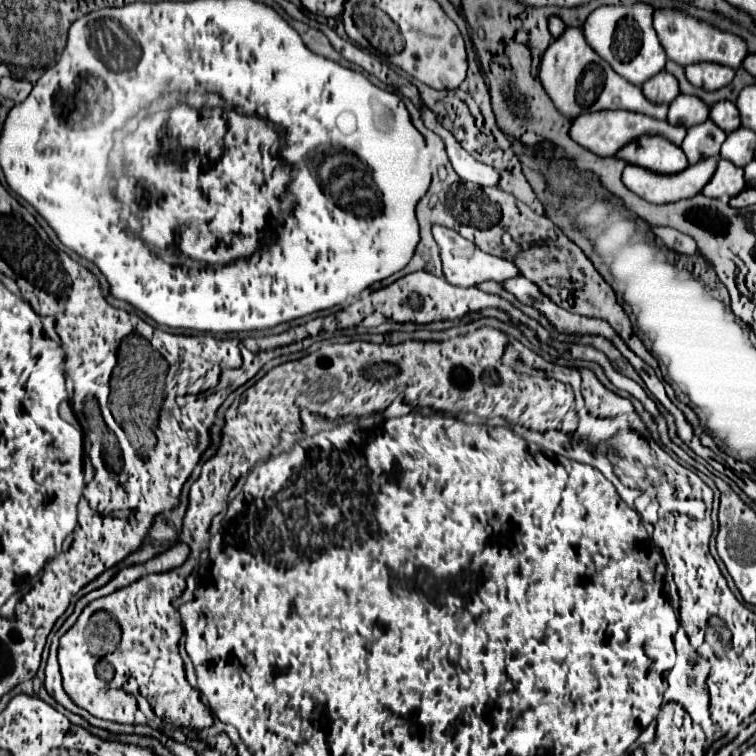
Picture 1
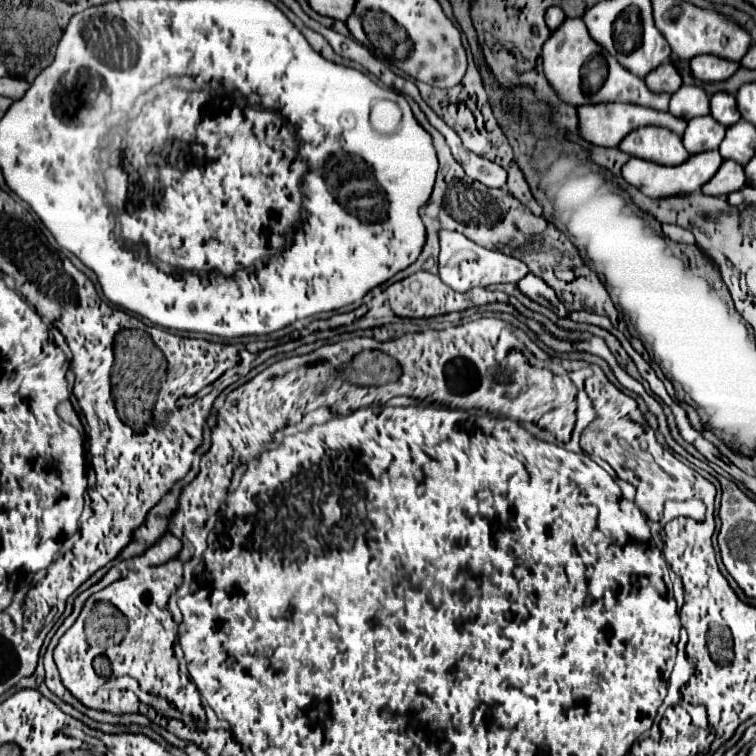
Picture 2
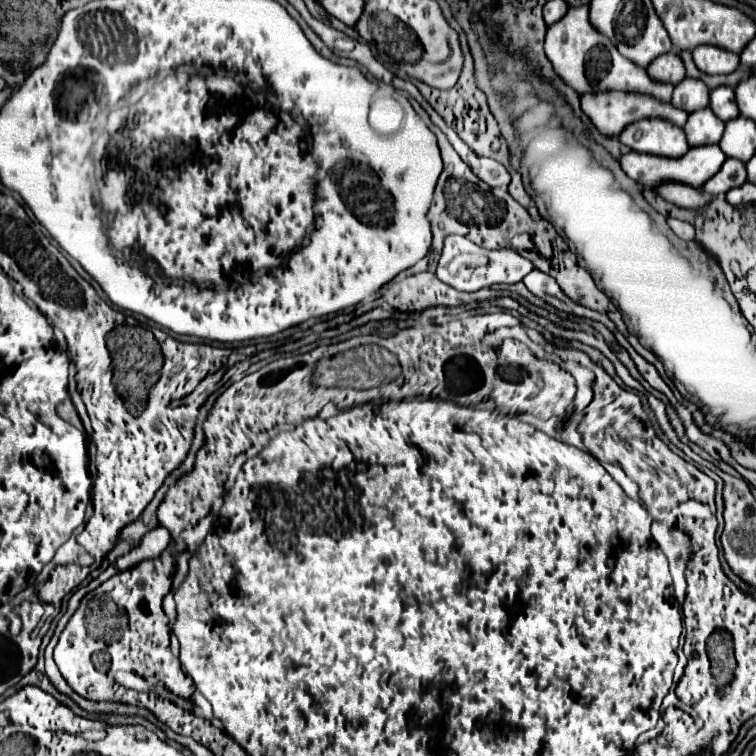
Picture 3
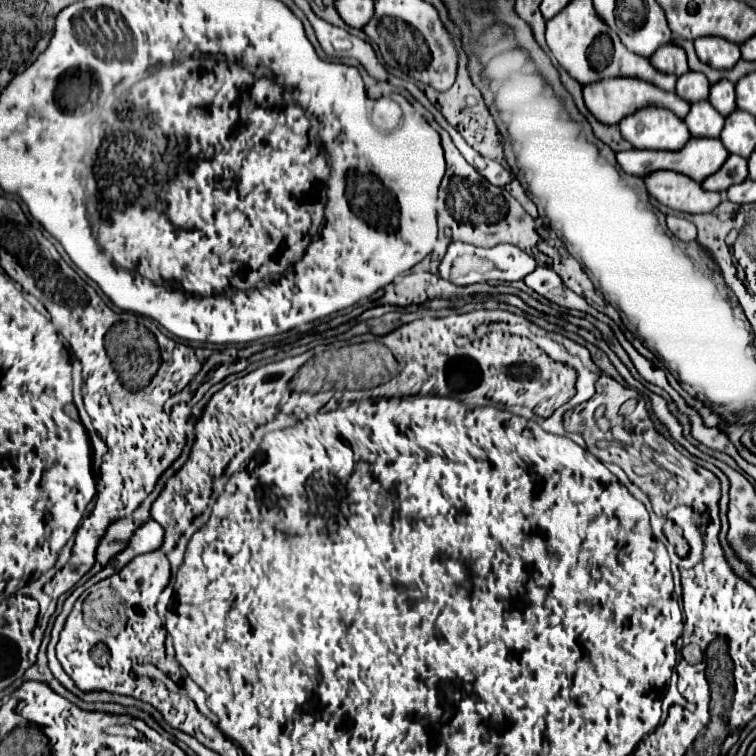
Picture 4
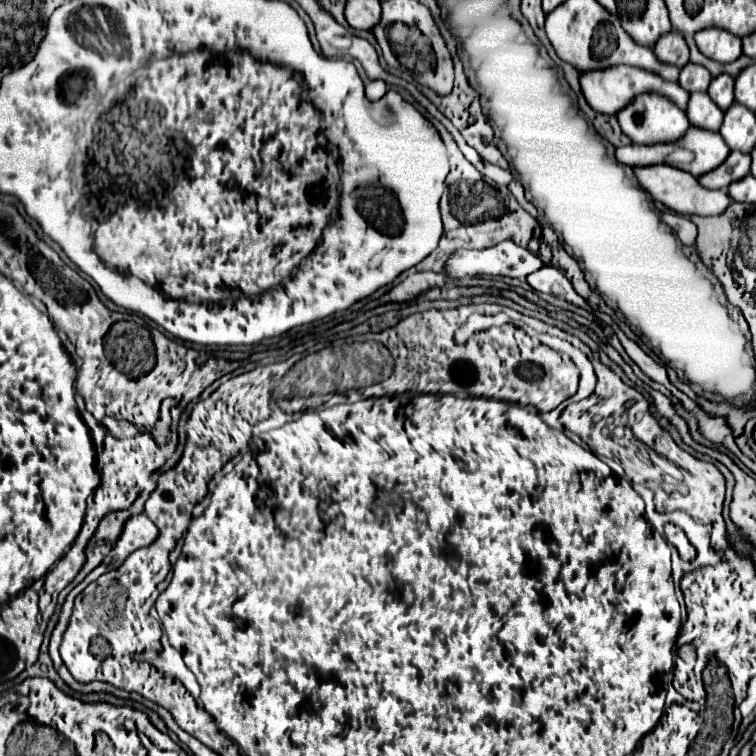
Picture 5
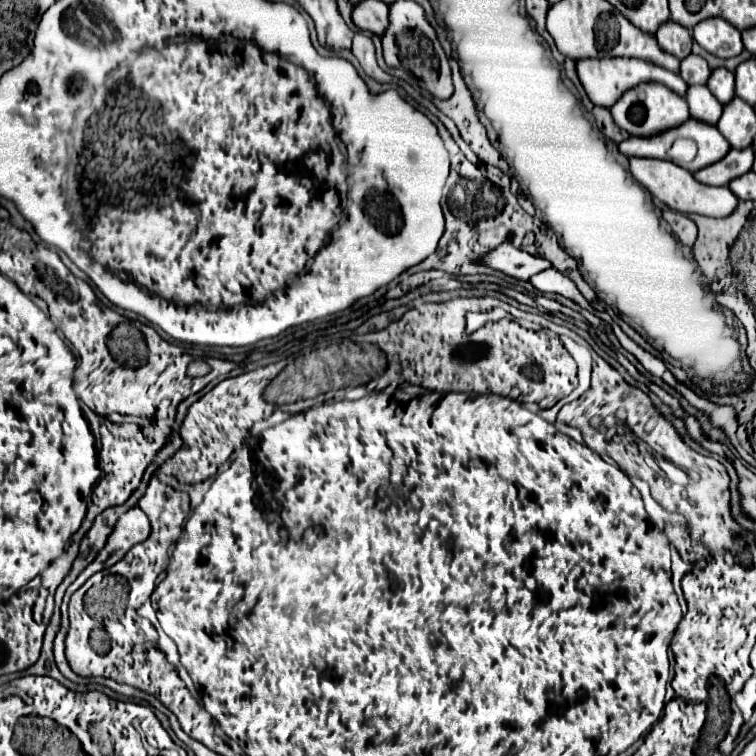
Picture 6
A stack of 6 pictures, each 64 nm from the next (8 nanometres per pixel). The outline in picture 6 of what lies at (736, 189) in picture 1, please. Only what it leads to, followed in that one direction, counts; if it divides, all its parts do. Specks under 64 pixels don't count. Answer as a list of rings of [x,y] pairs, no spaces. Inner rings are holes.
[[[730,150],[718,164],[712,164],[700,172],[694,174],[694,178],[702,184],[712,184],[712,186],[728,186],[730,180],[746,174],[752,168],[754,160],[754,150]]]

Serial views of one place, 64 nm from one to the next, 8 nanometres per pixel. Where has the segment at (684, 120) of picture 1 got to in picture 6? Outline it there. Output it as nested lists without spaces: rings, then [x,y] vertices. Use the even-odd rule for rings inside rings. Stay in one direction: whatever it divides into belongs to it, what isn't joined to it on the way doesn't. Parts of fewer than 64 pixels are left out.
[[[690,54],[688,58],[682,60],[680,64],[680,76],[688,86],[698,86],[698,84],[706,84],[710,78],[712,70],[708,68],[706,60],[700,56]]]

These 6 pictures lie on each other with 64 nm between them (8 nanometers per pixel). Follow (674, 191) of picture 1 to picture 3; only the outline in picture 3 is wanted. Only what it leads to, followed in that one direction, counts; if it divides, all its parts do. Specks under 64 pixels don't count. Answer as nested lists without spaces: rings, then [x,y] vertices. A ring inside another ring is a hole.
[[[700,146],[700,148],[690,148],[686,156],[682,156],[680,160],[668,160],[668,158],[660,158],[660,156],[644,156],[644,154],[636,154],[630,152],[626,156],[622,156],[620,166],[626,172],[628,178],[632,178],[634,182],[638,182],[642,188],[658,188],[664,182],[680,182],[686,186],[692,186],[696,190],[702,190],[704,182],[710,180],[718,168],[724,164],[726,156],[724,152],[720,152],[720,146]]]

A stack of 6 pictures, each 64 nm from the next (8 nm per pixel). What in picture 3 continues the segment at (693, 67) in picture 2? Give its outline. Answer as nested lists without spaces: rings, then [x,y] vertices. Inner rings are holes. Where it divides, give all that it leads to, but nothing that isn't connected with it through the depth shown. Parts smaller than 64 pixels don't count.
[[[696,48],[692,54],[694,64],[704,74],[732,74],[740,66],[740,58],[732,52],[720,52],[716,48]]]

